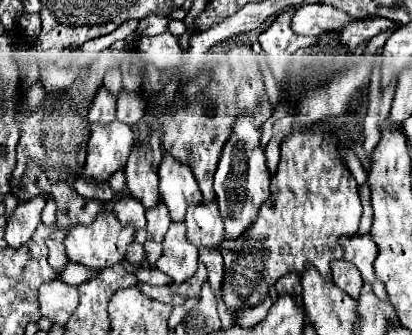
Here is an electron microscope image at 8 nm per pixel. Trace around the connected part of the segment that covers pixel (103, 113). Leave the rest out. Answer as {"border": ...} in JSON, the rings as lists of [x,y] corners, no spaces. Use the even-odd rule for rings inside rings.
{"border":[[[105,87],[97,89],[87,119],[97,123],[111,123],[115,119],[115,97]]]}

